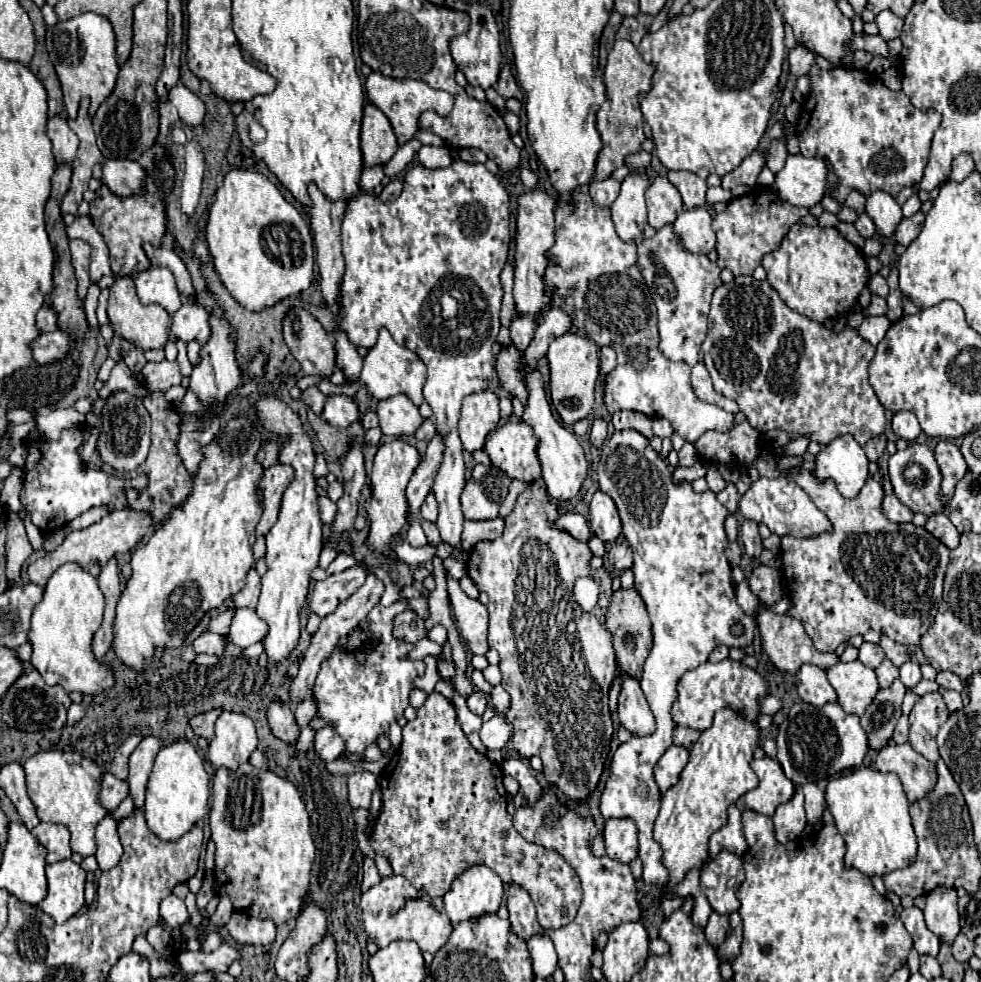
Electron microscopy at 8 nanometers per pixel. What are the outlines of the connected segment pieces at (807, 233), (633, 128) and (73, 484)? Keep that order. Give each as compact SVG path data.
M797 224L785 234L777 250L761 258L761 266L767 272L767 282L791 310L821 324L829 318L849 314L869 282L865 256L837 228L811 228L805 224L801 228Z
M615 40L603 72L605 86L607 86L607 100L597 112L597 128L601 132L601 140L605 146L597 158L595 176L593 176L595 182L603 182L605 178L609 178L617 168L625 166L625 158L629 154L637 154L641 150L641 144L645 140L641 94L649 90L651 76L653 76L653 66L643 62L637 48L629 40Z
M63 430L59 442L47 442L43 438L27 442L27 462L25 462L25 476L23 476L23 492L25 492L25 506L31 514L33 524L43 532L49 534L67 522L75 520L83 512L93 506L107 504L111 510L121 510L127 500L125 492L135 488L135 480L111 476L101 468L83 470L83 458L79 454L79 446L83 444L83 430Z

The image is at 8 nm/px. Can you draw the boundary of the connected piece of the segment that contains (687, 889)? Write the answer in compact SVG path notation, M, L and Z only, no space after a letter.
M685 878L685 882L681 882L681 884L675 888L675 892L677 892L679 896L681 896L681 894L683 894L683 896L689 894L689 896L695 898L695 910L693 910L691 918L693 918L693 924L695 924L695 926L703 928L703 926L707 924L707 918L709 918L709 914L713 912L713 908L709 906L705 894L701 892L701 886L687 886L687 878Z

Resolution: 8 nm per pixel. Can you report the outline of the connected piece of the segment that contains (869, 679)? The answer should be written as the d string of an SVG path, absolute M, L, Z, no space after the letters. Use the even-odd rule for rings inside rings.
M859 660L849 664L837 662L827 670L827 678L837 692L837 702L841 708L857 716L865 712L879 690L875 672L863 666Z

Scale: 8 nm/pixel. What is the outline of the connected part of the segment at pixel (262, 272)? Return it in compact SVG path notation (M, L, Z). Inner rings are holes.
M231 170L225 176L209 210L207 246L221 282L251 312L261 312L289 296L299 296L313 282L311 228L263 174Z

